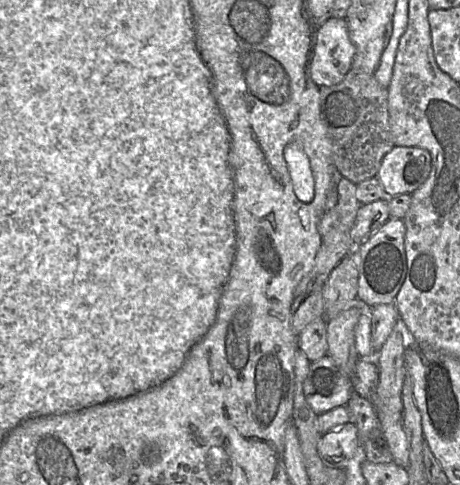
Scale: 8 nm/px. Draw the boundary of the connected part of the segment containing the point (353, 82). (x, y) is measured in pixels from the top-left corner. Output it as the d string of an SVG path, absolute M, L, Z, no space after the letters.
M351 68L340 83L321 86L319 91L321 118L334 144L333 161L336 169L355 185L377 176L383 157L395 146L389 122L388 88L380 85L374 74Z

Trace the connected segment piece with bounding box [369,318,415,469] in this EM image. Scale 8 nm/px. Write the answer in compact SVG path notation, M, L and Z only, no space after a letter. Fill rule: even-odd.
M400 318L390 335L376 354L376 364L379 368L379 381L375 393L369 399L374 404L379 421L379 427L388 443L393 462L406 469L409 463L409 450L406 434L403 429L402 387L404 380L405 350L414 346L413 336Z

